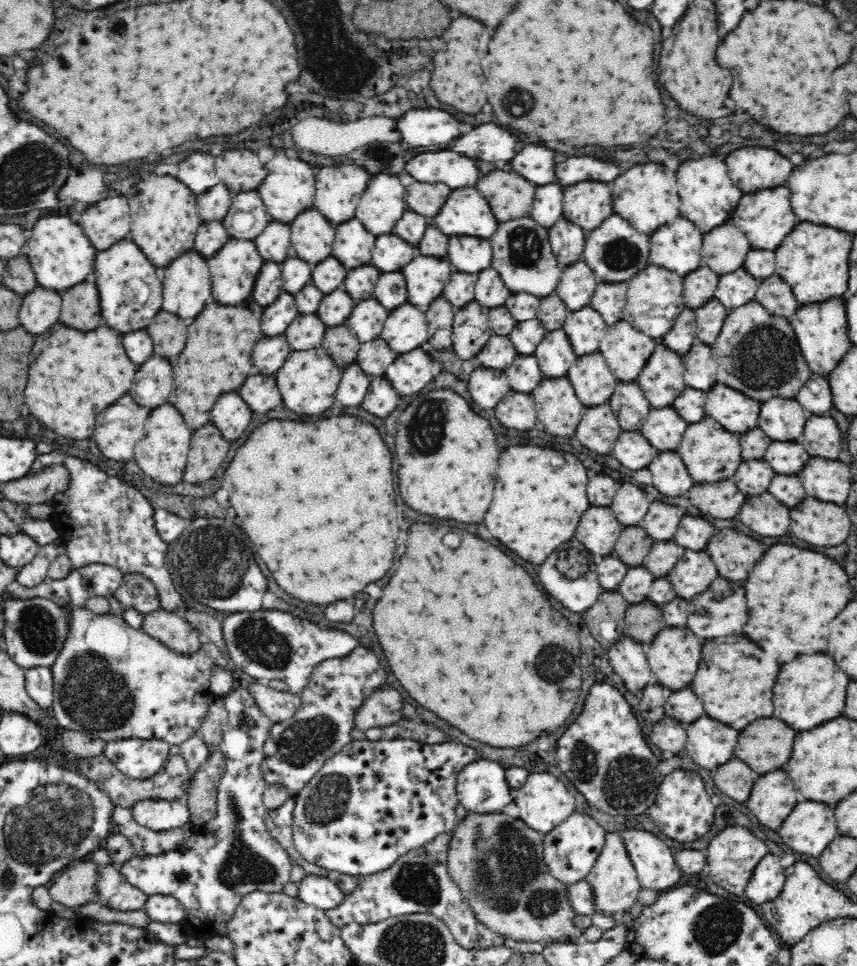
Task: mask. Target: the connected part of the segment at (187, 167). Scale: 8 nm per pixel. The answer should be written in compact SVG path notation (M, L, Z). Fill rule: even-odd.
M192 154L178 166L178 180L182 180L194 194L202 194L220 182L214 170L214 156L210 154Z

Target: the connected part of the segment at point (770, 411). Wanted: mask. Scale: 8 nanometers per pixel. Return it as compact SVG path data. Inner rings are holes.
M770 398L762 404L758 426L772 440L796 440L804 430L804 410L796 400L786 398Z

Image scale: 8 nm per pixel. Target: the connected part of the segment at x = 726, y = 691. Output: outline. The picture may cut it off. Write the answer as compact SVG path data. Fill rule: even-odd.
M714 638L708 640L702 648L702 662L696 678L692 680L692 690L704 702L704 710L710 718L742 730L756 718L772 716L772 688L778 670L780 666L746 638Z

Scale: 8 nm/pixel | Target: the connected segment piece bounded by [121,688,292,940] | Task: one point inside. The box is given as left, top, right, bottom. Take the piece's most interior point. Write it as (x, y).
(233, 855)

